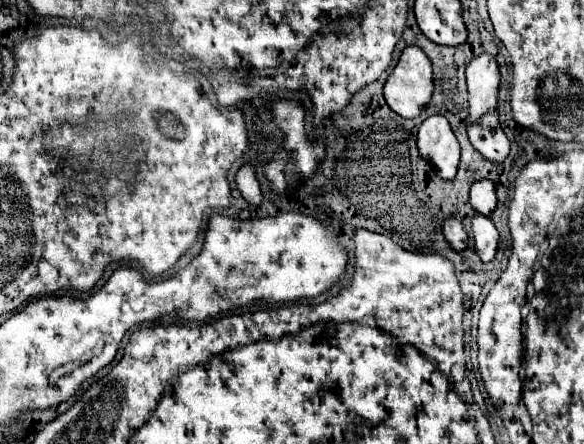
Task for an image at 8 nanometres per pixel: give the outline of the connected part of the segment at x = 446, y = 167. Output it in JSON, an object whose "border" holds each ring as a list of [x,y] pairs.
{"border":[[[431,115],[423,121],[417,135],[417,149],[441,179],[453,179],[457,175],[459,141],[443,115]]]}

